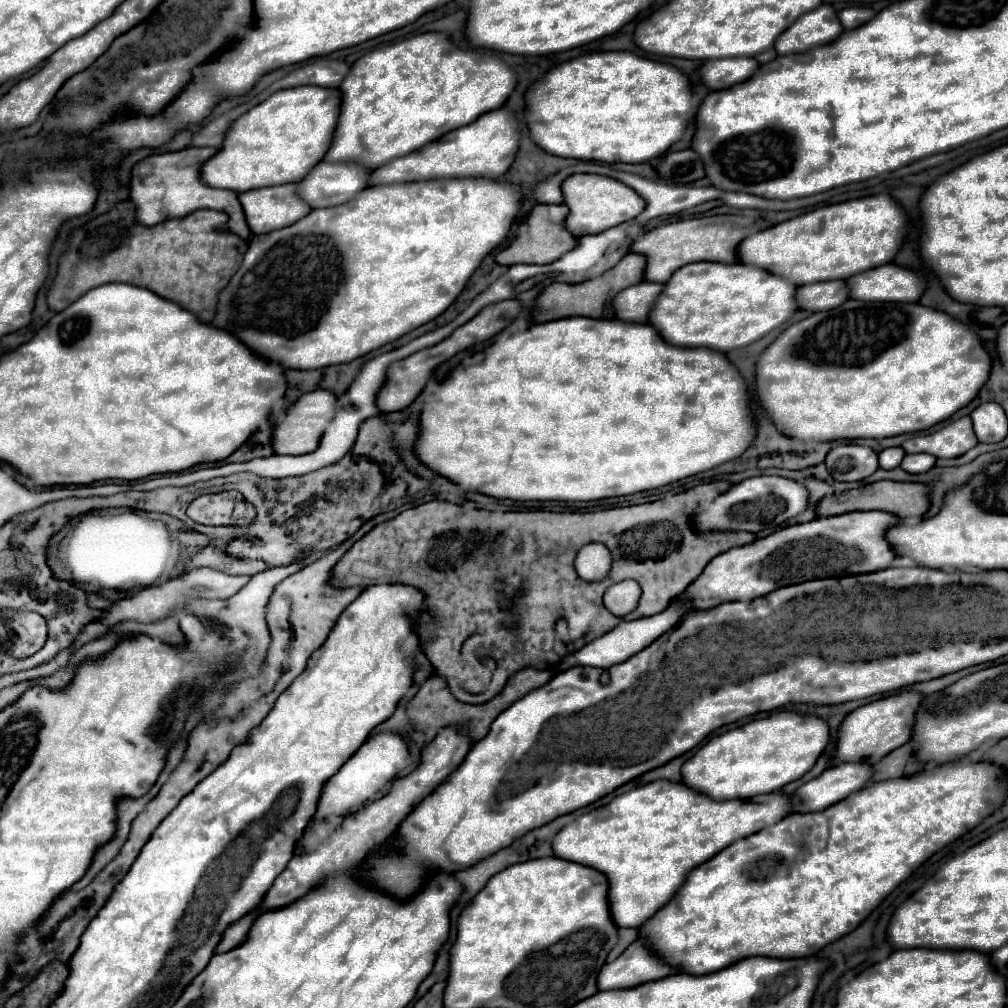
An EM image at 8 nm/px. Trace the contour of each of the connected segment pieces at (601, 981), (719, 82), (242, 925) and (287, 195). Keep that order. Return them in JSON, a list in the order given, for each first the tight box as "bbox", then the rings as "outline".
[{"bbox":[598,940,676,990],"outline":[[[636,940],[624,950],[620,958],[604,964],[598,976],[598,990],[634,988],[676,972],[676,968],[670,968],[660,958],[656,958],[642,940]]]},{"bbox":[700,58,758,90],"outline":[[[736,58],[736,60],[708,60],[700,66],[700,82],[710,90],[732,88],[732,84],[740,84],[748,80],[758,70],[758,62],[754,58]]]},{"bbox":[216,912,258,952],"outline":[[[252,912],[252,914],[244,916],[242,920],[238,920],[236,924],[232,924],[232,926],[230,926],[230,928],[224,932],[222,944],[216,948],[216,952],[228,952],[228,950],[236,948],[236,946],[242,942],[242,938],[248,934],[248,930],[250,930],[250,924],[254,922],[256,914],[258,914],[258,912]]]},{"bbox":[240,184,312,234],"outline":[[[296,184],[258,188],[240,194],[246,224],[254,234],[268,234],[304,218],[312,208],[296,196]]]}]

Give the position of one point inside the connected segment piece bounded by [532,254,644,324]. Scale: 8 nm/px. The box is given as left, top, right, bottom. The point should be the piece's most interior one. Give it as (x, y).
(592, 299)

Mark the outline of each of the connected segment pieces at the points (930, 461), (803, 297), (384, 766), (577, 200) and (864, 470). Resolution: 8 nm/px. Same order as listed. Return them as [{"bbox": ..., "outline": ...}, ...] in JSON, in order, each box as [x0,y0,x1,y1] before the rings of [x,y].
[{"bbox":[900,454,936,474],"outline":[[[908,454],[900,462],[900,468],[910,474],[922,474],[922,472],[928,472],[934,464],[936,464],[936,458],[930,454]]]},{"bbox":[796,280,848,312],"outline":[[[832,280],[832,282],[816,282],[798,286],[796,290],[796,304],[800,304],[800,310],[808,312],[822,312],[838,308],[848,300],[848,288],[844,280]]]},{"bbox":[316,730,410,820],"outline":[[[382,730],[378,734],[372,734],[358,752],[330,778],[326,780],[326,786],[320,794],[316,818],[326,820],[332,816],[344,816],[354,806],[368,800],[372,794],[378,794],[386,782],[392,782],[410,762],[410,750],[408,740],[398,732]]]},{"bbox":[562,174,644,238],"outline":[[[596,174],[568,176],[562,182],[562,194],[564,194],[564,204],[570,210],[564,226],[576,238],[586,236],[586,234],[598,234],[602,230],[608,230],[608,228],[618,226],[622,222],[628,222],[644,210],[644,200],[640,200],[640,196],[632,188],[624,186],[622,182],[618,182],[614,178],[596,176]]]},{"bbox":[826,444,878,482],"outline":[[[836,444],[826,456],[826,468],[834,480],[858,482],[878,468],[878,454],[868,446]]]}]

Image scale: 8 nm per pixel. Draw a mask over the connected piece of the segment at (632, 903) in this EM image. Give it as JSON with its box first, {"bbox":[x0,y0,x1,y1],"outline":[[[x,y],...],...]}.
{"bbox":[552,780,788,928],"outline":[[[656,780],[646,786],[634,788],[616,796],[608,806],[600,806],[576,822],[564,826],[552,840],[552,850],[556,858],[576,862],[602,872],[608,880],[608,908],[614,924],[618,928],[638,928],[648,920],[658,908],[662,908],[680,888],[686,874],[700,866],[702,862],[716,856],[728,844],[756,834],[764,826],[780,822],[788,814],[788,798],[778,794],[760,794],[748,800],[726,800],[716,802],[700,792],[684,788],[680,782]]]}

